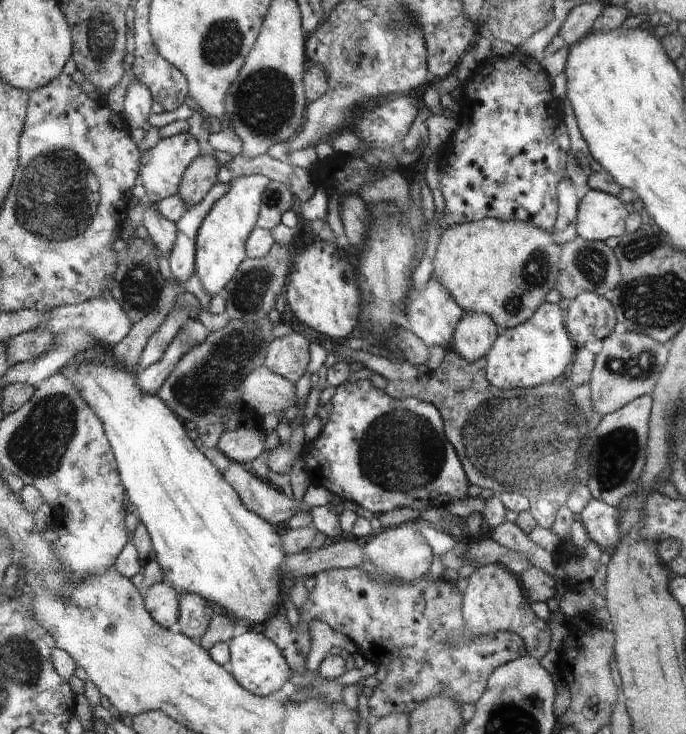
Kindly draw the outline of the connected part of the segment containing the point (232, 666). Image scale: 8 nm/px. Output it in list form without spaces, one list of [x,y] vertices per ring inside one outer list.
[[[250,627],[241,635],[235,636],[229,642],[229,649],[232,658],[228,664],[228,671],[244,688],[255,695],[272,695],[273,692],[280,690],[290,678],[290,668],[286,664],[284,653],[273,640],[258,629]]]

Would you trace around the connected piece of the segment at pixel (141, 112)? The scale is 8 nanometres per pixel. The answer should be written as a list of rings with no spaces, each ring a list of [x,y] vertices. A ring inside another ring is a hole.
[[[140,81],[131,83],[124,98],[123,118],[130,128],[141,127],[147,122],[153,104],[151,90]]]

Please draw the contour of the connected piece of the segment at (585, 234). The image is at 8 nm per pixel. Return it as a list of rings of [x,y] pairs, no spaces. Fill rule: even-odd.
[[[590,189],[580,199],[577,234],[587,241],[602,241],[610,236],[624,236],[628,212],[619,198]]]

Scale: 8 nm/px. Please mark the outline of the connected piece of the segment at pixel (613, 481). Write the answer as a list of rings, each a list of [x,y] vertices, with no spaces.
[[[639,396],[625,407],[602,417],[594,432],[594,440],[590,440],[587,455],[587,486],[592,499],[618,507],[637,489],[645,463],[652,405],[651,396]]]

